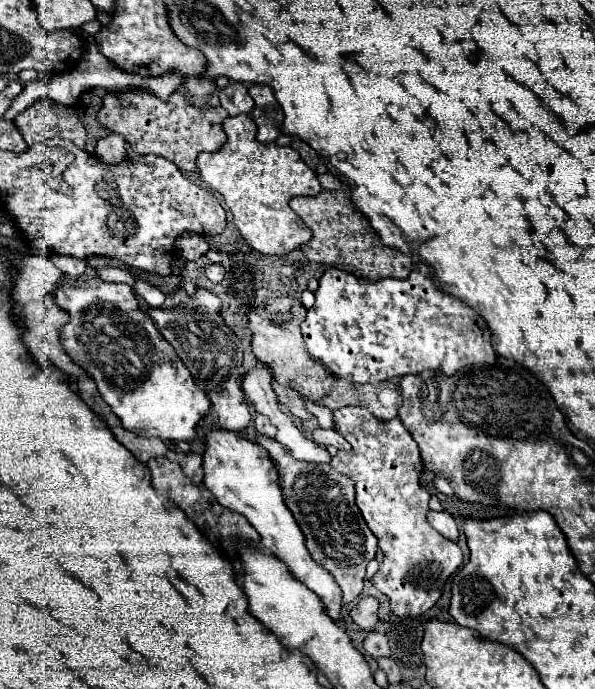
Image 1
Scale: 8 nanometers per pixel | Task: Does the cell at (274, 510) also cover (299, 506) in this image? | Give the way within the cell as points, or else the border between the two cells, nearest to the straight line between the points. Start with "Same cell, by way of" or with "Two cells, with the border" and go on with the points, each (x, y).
Two cells, with the border (276, 470), (285, 505), (292, 512), (297, 525), (300, 525), (301, 533), (304, 533), (305, 536), (306, 545)

